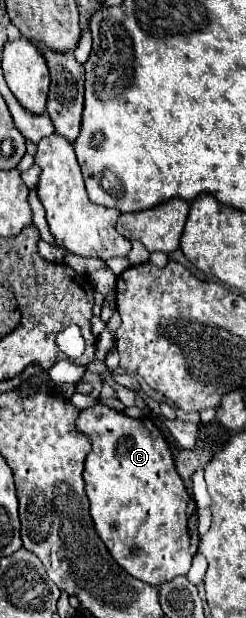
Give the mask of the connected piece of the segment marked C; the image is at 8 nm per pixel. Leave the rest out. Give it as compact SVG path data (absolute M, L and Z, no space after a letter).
M100 403L80 411L76 425L92 441L92 451L86 457L84 469L86 495L90 499L90 513L96 531L108 547L110 555L132 577L154 587L172 581L178 575L186 575L200 541L196 529L196 501L186 493L184 481L176 473L170 445L166 443L160 429L148 417L132 419Z

